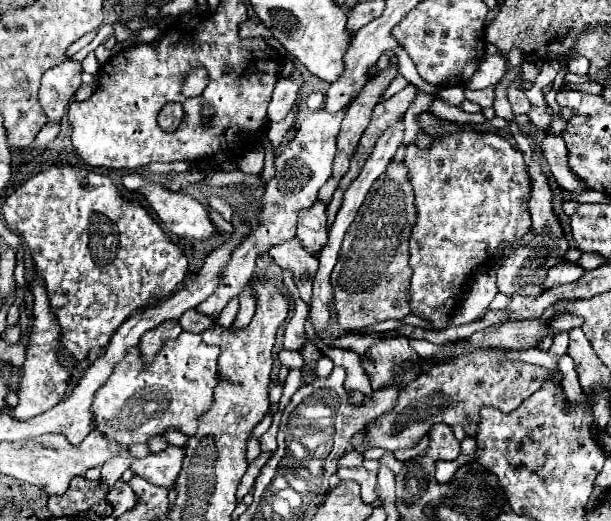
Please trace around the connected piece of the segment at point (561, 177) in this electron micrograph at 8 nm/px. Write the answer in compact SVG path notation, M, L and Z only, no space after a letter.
M547 135L541 143L541 149L545 153L545 159L551 167L551 173L555 177L555 181L569 193L575 193L575 195L581 195L581 193L587 193L591 191L589 187L585 189L581 179L577 175L573 175L573 171L569 169L569 163L567 163L567 147L563 143L563 137L561 135Z

